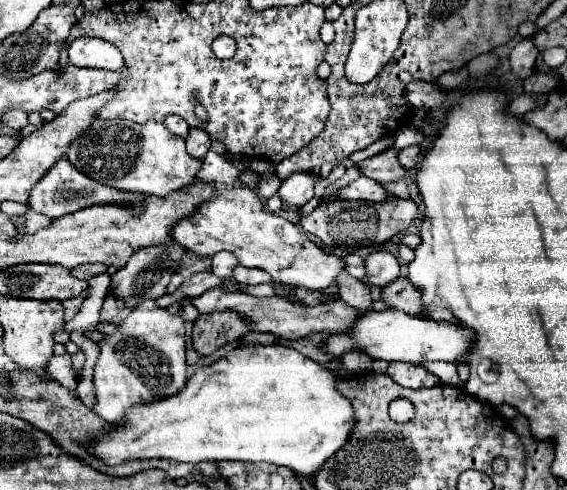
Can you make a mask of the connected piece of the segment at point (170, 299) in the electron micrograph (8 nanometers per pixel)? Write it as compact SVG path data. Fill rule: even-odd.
M200 272L200 274L194 274L194 276L186 278L186 280L180 284L180 288L174 290L174 294L164 294L162 298L158 298L156 304L158 304L160 308L168 308L168 306L172 306L174 302L178 302L180 298L196 298L196 296L204 294L204 292L210 290L210 288L220 288L220 286L224 286L224 282L226 282L224 278L218 278L218 276L214 276L212 272Z

